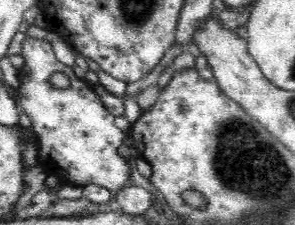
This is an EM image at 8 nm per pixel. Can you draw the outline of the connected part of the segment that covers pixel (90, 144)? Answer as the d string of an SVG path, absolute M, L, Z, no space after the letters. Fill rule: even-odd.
M30 36L21 43L21 55L25 64L19 69L19 106L25 118L33 125L38 142L38 166L48 175L55 175L60 181L84 186L95 183L111 192L122 189L130 177L127 158L118 154L118 147L131 135L130 129L121 130L114 124L112 115L102 100L85 79L79 79L71 66L62 63L56 56L48 39ZM54 73L63 73L70 80L70 87L54 87L50 78Z

